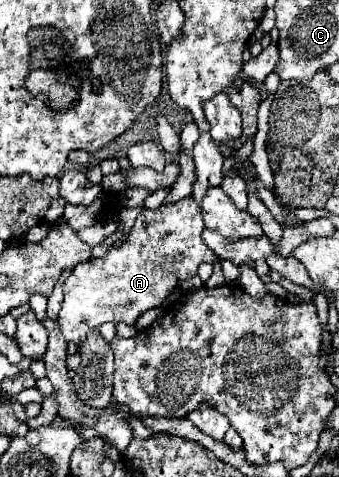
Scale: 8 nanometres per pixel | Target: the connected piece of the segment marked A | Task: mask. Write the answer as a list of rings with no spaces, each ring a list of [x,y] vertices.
[[[191,196],[157,211],[143,209],[121,247],[75,265],[63,285],[65,299],[57,319],[65,341],[81,347],[85,335],[105,321],[135,325],[141,313],[159,307],[177,285],[195,277],[201,263],[215,263],[217,255],[201,239],[201,228],[201,209]]]

